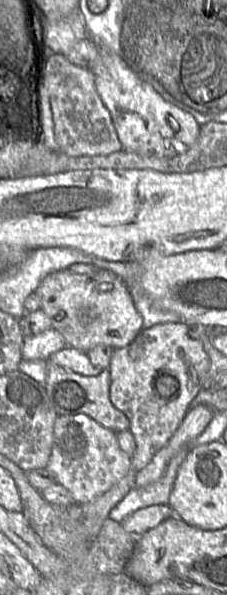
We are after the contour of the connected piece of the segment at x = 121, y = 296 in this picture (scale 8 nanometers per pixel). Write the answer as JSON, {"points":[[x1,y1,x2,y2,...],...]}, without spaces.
{"points":[[98,269,86,274,61,270,47,275,36,289,41,300,41,309,51,320,52,328,64,337,68,347,87,352,90,348,105,344,120,348,130,344,143,329,143,318,135,307,134,300,124,279,108,269]]}

